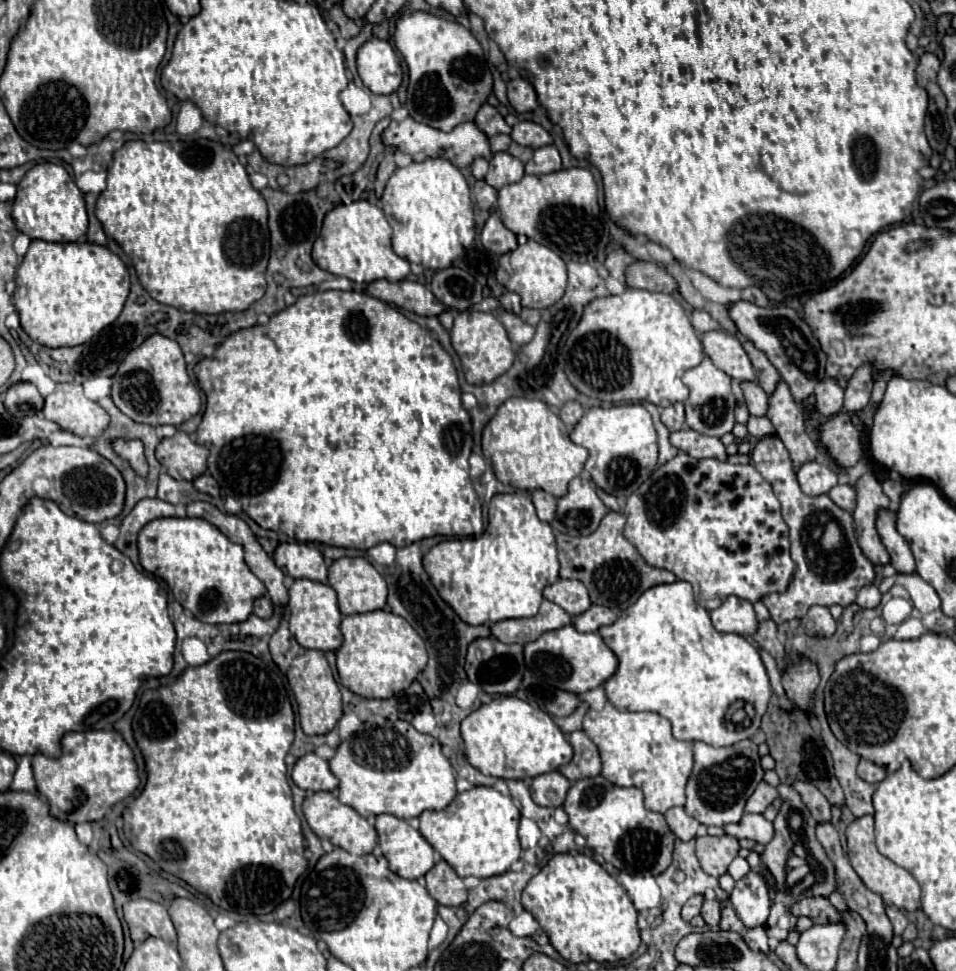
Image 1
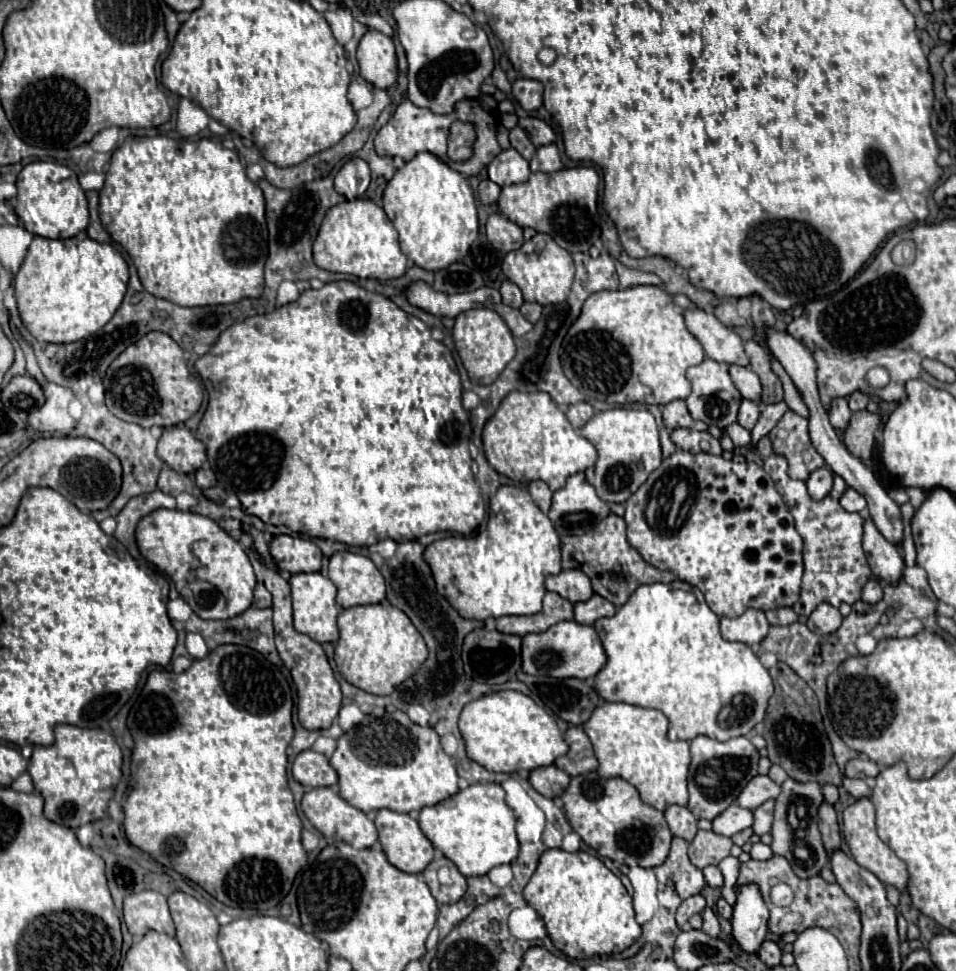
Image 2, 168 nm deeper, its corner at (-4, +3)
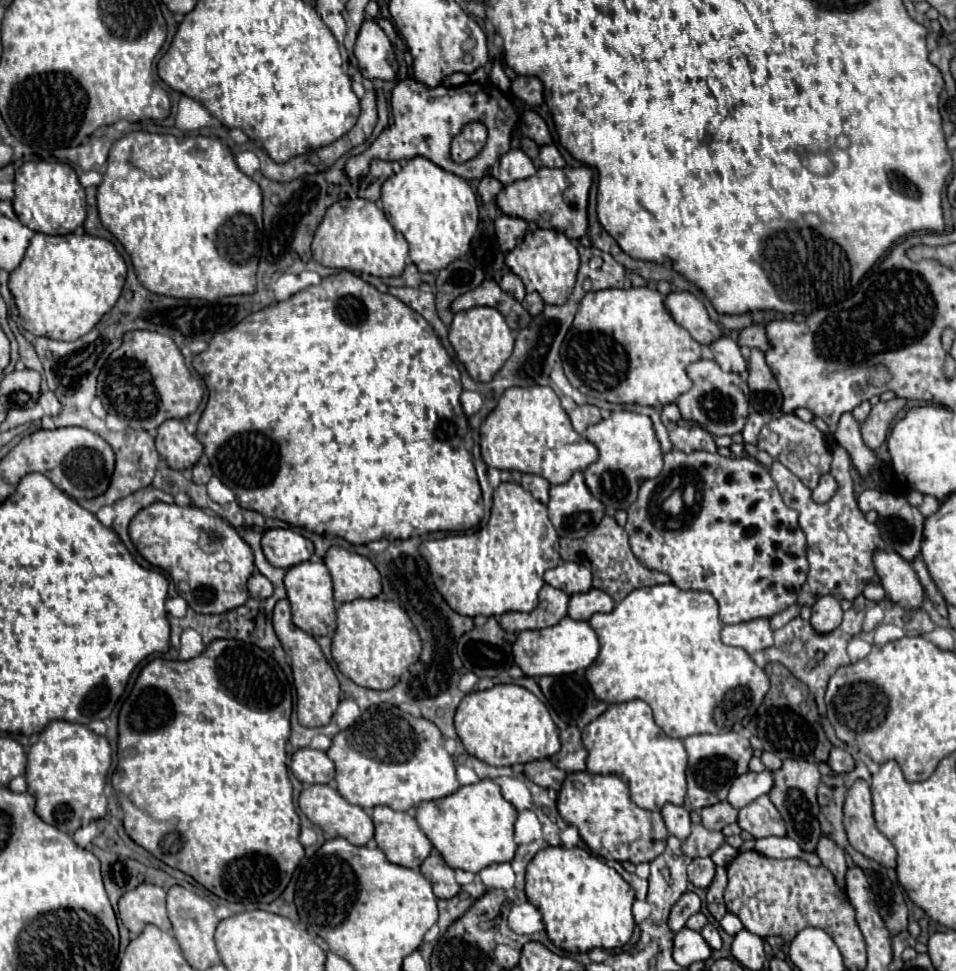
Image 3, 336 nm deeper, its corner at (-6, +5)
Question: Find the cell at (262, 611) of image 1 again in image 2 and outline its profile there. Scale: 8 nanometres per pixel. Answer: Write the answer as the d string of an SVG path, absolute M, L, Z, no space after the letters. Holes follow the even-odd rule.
M257 583L255 587L255 607L261 607L261 609L271 607L271 593L265 589L263 583Z

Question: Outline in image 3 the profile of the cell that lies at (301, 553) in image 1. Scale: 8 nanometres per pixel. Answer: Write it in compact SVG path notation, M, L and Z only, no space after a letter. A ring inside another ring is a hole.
M269 529L263 535L261 547L267 561L281 569L305 563L315 553L313 543L293 529Z

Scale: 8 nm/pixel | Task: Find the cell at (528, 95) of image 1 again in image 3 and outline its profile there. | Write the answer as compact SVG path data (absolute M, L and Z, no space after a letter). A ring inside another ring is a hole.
M517 77L511 83L511 93L527 105L543 103L543 83L537 77Z

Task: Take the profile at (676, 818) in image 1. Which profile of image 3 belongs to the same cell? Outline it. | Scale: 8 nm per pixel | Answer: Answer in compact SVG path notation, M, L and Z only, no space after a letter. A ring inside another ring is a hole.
M667 803L667 805L663 805L661 815L663 815L663 821L665 821L671 835L679 837L681 841L685 841L689 837L689 833L691 833L691 815L685 807Z

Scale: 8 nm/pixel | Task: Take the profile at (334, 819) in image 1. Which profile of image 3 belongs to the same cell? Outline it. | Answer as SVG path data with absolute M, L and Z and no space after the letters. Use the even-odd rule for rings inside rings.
M309 785L303 789L301 797L299 797L299 809L307 815L307 819L313 825L319 825L325 833L329 833L329 837L339 835L345 837L347 841L351 841L351 845L367 845L369 839L373 839L375 835L375 825L371 821L371 817L357 805L347 803L335 787L331 785Z

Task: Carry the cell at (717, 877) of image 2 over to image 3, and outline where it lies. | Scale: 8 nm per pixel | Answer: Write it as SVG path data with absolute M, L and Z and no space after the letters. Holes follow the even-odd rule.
M709 857L693 859L691 865L687 867L687 871L689 871L689 881L695 887L707 889L713 883L713 879L715 879L715 863Z

